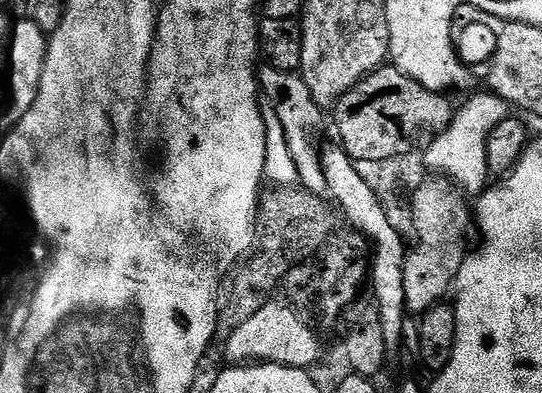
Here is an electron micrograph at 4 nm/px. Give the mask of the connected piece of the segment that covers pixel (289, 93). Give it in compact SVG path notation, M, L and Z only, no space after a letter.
M263 66L259 70L259 88L263 98L268 99L269 108L280 118L301 188L311 195L327 196L327 178L324 176L320 145L316 143L316 135L324 115L323 108L312 97L302 77L295 72L278 71L275 67Z

